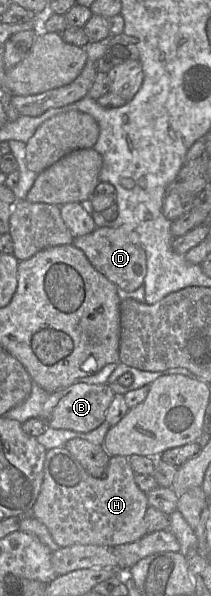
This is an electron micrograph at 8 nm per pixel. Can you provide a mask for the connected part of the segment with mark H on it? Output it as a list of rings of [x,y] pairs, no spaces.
[[[56,447],[46,453],[43,483],[32,508],[32,516],[47,527],[60,548],[77,544],[115,547],[135,542],[148,534],[145,523],[148,507],[147,494],[137,486],[127,457],[111,456],[104,475],[96,478],[65,447]]]

